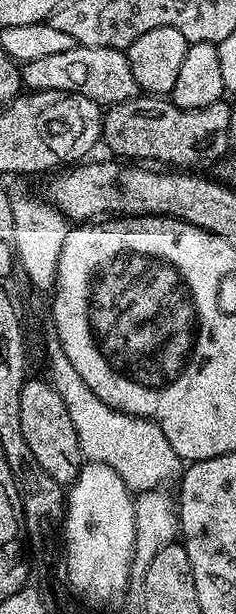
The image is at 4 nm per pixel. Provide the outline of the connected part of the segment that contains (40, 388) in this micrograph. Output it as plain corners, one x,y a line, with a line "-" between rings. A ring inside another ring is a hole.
27,378
20,389
20,426
24,429
24,441
28,441
42,468
60,484
73,483
84,466
82,450
72,417
68,417
68,405
64,405
64,397
60,397
52,382
45,378

